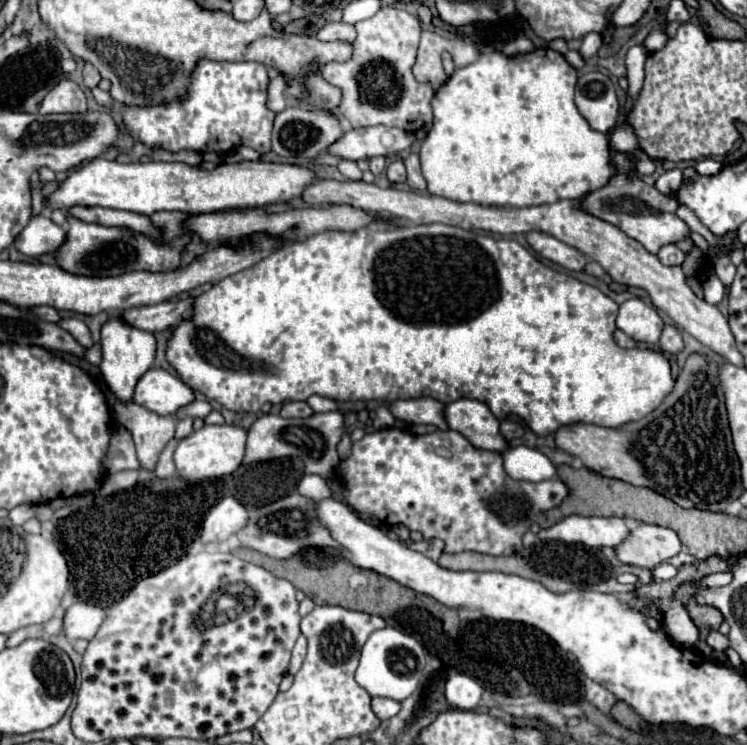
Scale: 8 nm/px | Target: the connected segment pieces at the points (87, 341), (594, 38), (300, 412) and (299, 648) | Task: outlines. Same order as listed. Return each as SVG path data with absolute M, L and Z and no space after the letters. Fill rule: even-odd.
M62 319L58 325L62 329L66 329L76 341L82 341L82 345L86 345L86 349L92 349L92 345L94 345L92 333L90 333L90 329L86 327L84 321L80 321L80 319Z
M590 33L590 35L586 35L586 37L584 37L584 41L582 41L580 55L582 55L582 59L586 61L586 59L594 57L594 55L598 53L598 49L600 49L600 35Z
M288 401L280 409L282 417L310 417L312 409L308 407L306 401Z
M300 635L298 641L296 641L296 647L292 649L292 661L290 661L290 675L296 675L298 669L302 667L302 661L306 657L306 637Z

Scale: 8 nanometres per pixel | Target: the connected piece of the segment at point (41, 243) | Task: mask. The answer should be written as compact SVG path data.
M36 215L16 237L14 245L28 257L40 257L46 253L54 253L54 249L58 249L62 241L66 241L66 231L50 219Z

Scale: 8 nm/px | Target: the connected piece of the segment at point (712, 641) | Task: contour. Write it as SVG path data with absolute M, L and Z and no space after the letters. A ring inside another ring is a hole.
M710 631L710 635L708 635L708 645L710 645L712 649L716 649L716 651L726 651L726 649L730 647L730 641L728 641L728 637L722 635L720 631Z

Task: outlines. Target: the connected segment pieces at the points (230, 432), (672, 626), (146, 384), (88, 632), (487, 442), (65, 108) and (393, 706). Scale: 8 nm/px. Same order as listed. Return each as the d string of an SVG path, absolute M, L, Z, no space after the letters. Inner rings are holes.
M224 423L224 425L204 425L202 429L184 437L174 453L178 475L192 481L232 475L242 465L242 457L246 455L246 433L248 431L240 425Z
M674 599L672 607L664 613L664 625L666 625L666 631L670 635L670 639L678 645L678 647L688 647L692 649L694 643L698 641L698 627L694 625L694 621L687 613L686 607Z
M148 369L134 389L134 401L154 413L176 413L178 407L194 401L192 389L166 369Z
M76 603L64 615L64 633L72 641L92 639L104 619L106 619L104 609L100 609L96 605Z
M460 399L444 409L448 427L460 431L476 449L506 453L510 443L500 433L500 421L492 411L476 399Z
M70 79L58 81L54 89L44 97L40 105L40 113L84 113L86 111L86 95L78 83Z
M372 697L372 711L378 719L390 719L400 711L400 703L392 699L382 699L382 697Z

